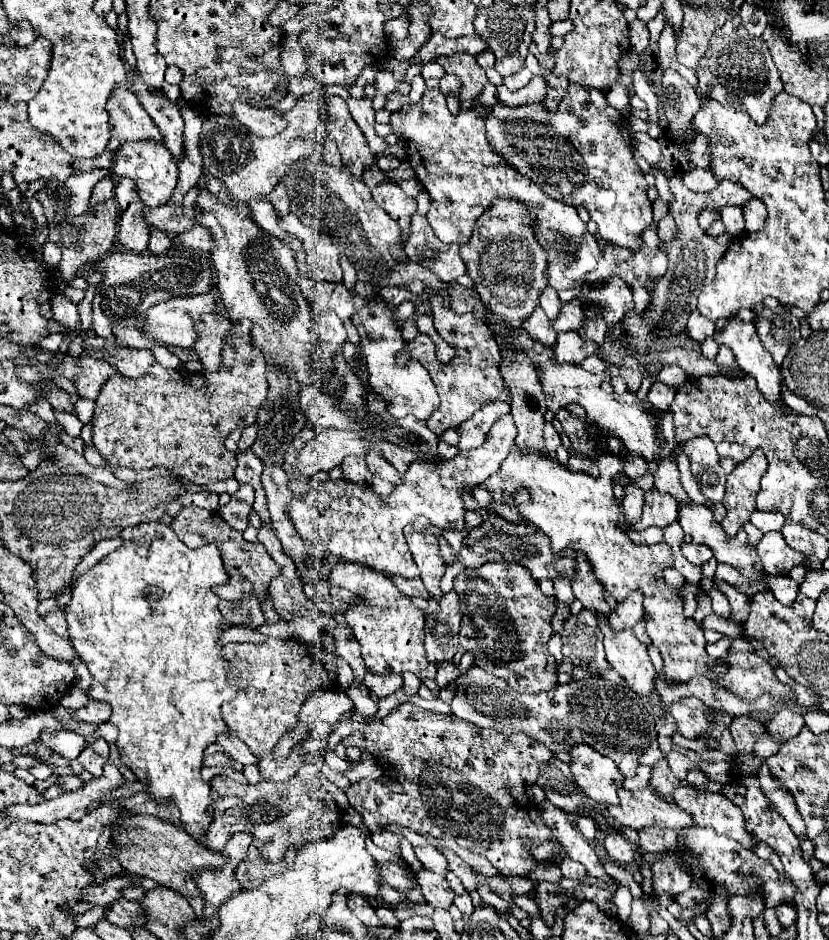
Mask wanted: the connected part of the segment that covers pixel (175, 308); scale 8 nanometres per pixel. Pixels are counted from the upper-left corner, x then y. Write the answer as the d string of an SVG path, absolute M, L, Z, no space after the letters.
M209 294L171 298L147 310L143 332L165 344L193 348L197 342L197 322L203 314L219 312L217 302Z

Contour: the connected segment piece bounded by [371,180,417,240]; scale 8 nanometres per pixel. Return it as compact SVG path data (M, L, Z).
M387 180L381 182L371 194L375 202L379 202L379 206L401 226L403 240L407 240L411 232L411 216L417 210L417 202L409 198L397 184L391 184Z

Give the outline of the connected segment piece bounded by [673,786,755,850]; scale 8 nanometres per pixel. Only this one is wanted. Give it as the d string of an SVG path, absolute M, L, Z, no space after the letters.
M679 786L673 790L675 804L693 814L697 826L711 826L717 834L733 838L747 846L755 846L755 838L745 830L743 812L729 798L715 792L699 792L691 786Z

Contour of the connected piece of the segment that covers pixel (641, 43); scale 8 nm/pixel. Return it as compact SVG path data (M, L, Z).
M635 20L635 22L629 24L629 32L631 32L631 50L635 54L641 54L647 48L647 44L649 44L649 30L647 30L647 26L641 24L639 20Z

